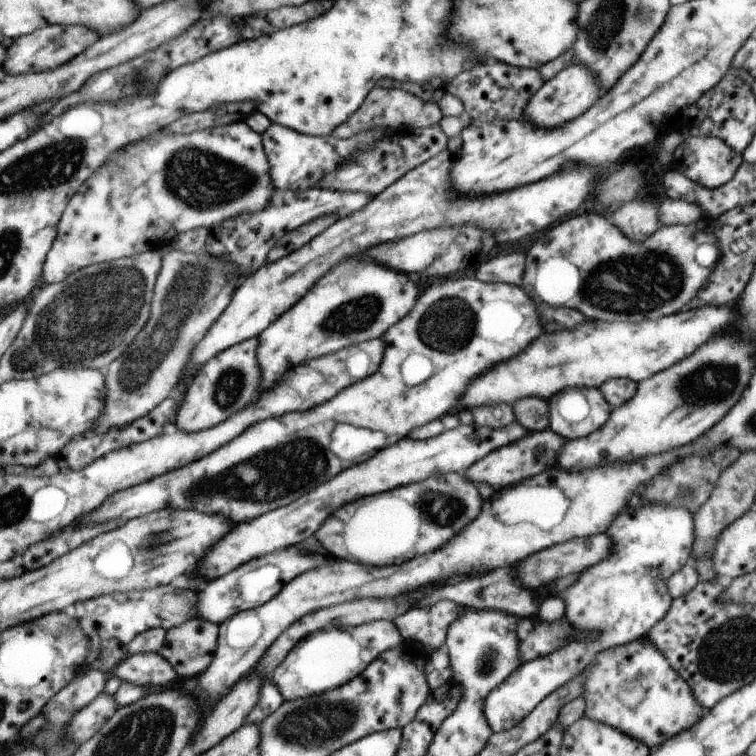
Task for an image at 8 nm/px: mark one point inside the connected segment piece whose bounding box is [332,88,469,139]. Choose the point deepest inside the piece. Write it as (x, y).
(384, 109)

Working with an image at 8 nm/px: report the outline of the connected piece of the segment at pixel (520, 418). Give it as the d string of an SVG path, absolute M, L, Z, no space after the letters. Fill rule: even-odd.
M528 397L513 404L516 422L532 432L549 428L549 410L551 402L538 397Z

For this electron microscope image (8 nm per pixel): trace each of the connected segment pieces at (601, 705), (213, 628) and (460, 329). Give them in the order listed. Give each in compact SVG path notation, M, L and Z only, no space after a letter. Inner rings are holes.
M640 639L598 654L594 664L586 668L586 674L588 680L584 684L586 694L583 697L588 706L585 716L610 724L644 742L650 749L692 728L706 712L698 704L690 685L670 668L656 645L640 642Z
M196 618L167 630L162 656L182 678L198 677L214 658L219 625Z
M452 278L444 284L434 284L418 298L418 308L414 308L414 312L410 312L406 320L400 320L382 336L386 352L386 360L382 359L382 374L378 370L374 376L345 388L320 407L254 423L242 436L238 436L238 440L230 440L226 448L204 456L202 460L196 460L186 468L178 468L109 498L96 512L86 517L87 524L105 523L120 518L131 521L168 508L222 514L223 517L232 517L234 521L242 523L260 518L267 512L292 504L300 496L308 494L310 488L320 486L328 482L328 478L346 472L346 468L354 468L354 464L358 464L358 460L338 458L328 448L330 434L339 424L352 424L384 432L386 446L396 444L400 438L408 436L410 430L444 416L444 412L450 412L456 404L460 404L460 394L465 394L466 388L472 386L474 379L482 378L498 362L502 364L506 359L521 354L526 346L536 342L540 334L540 310L524 294L524 290L514 285L482 284L476 278Z

